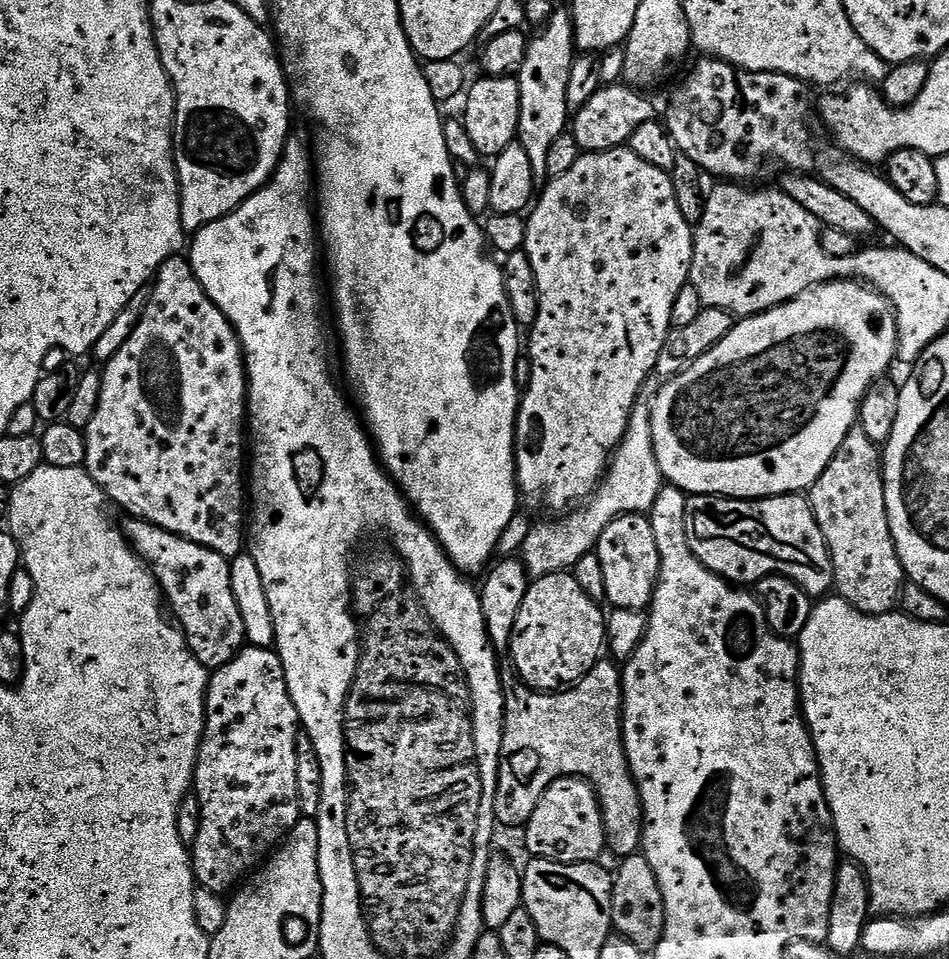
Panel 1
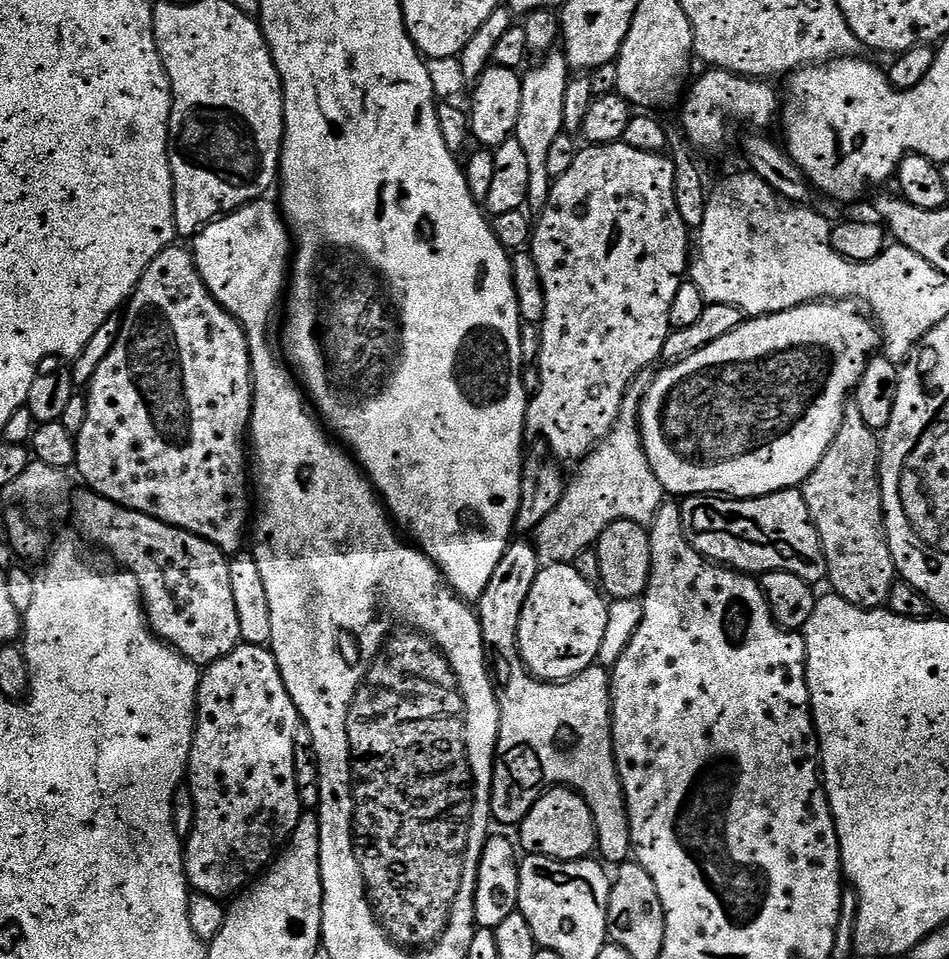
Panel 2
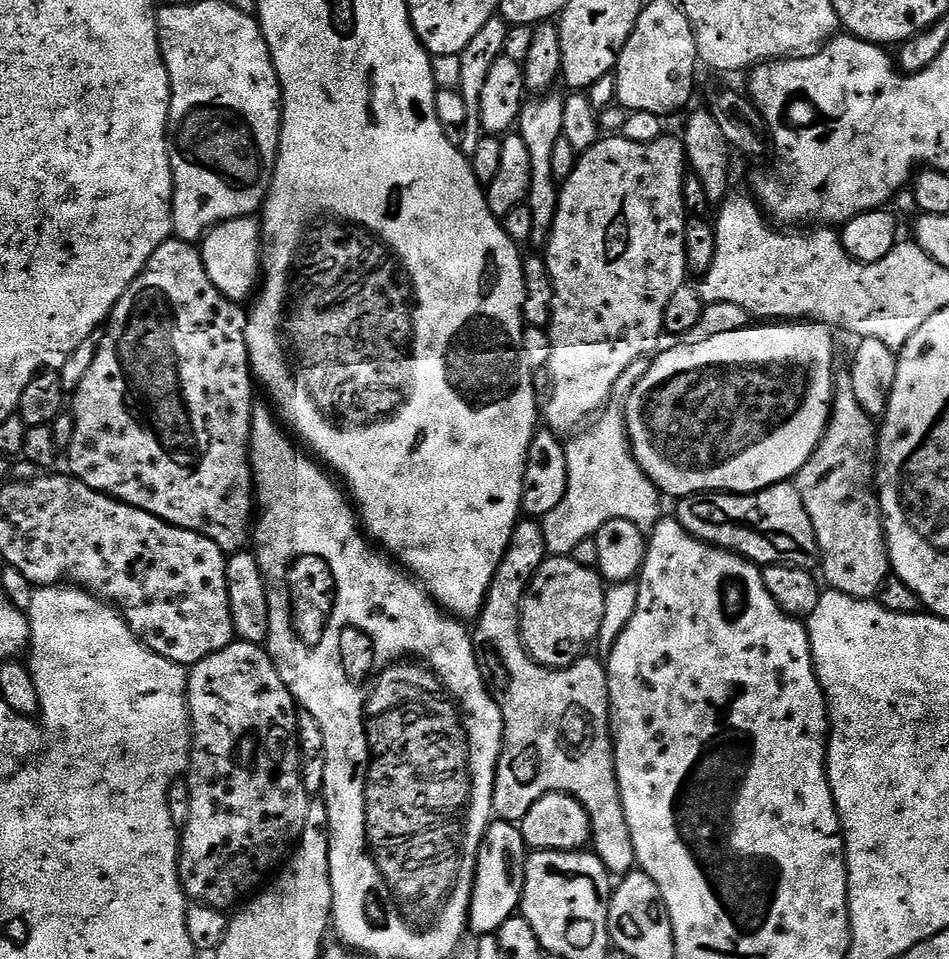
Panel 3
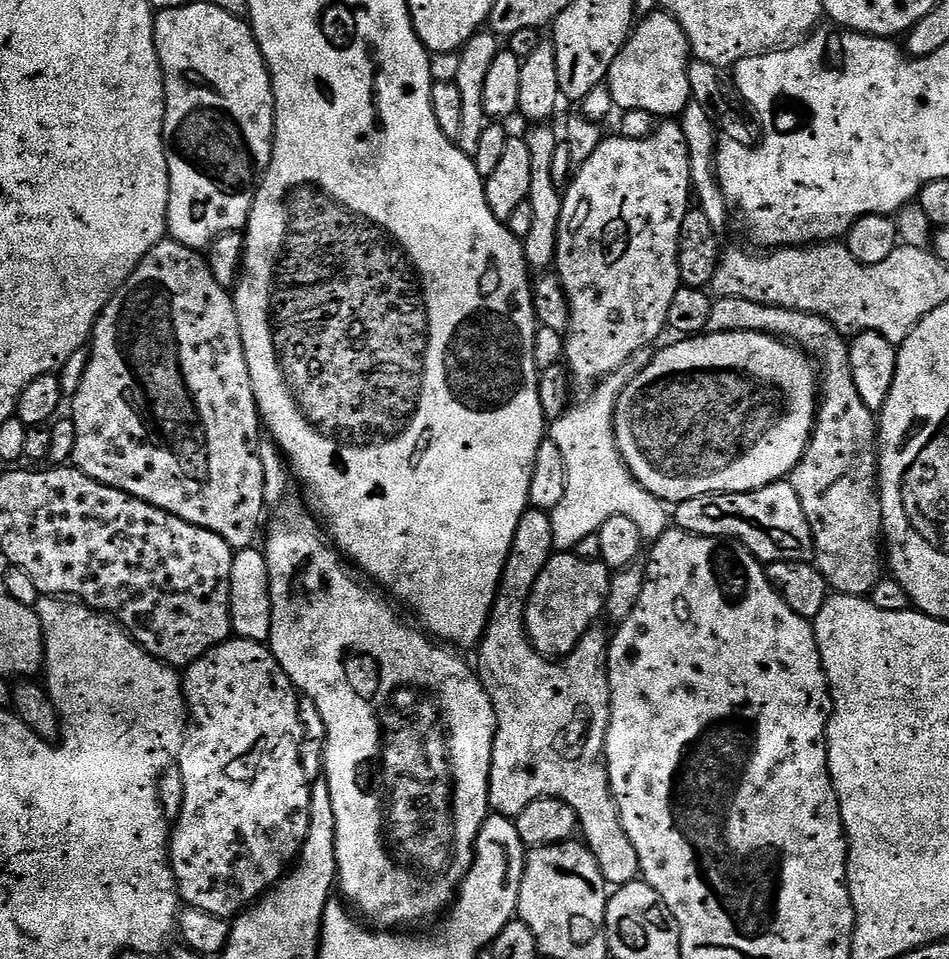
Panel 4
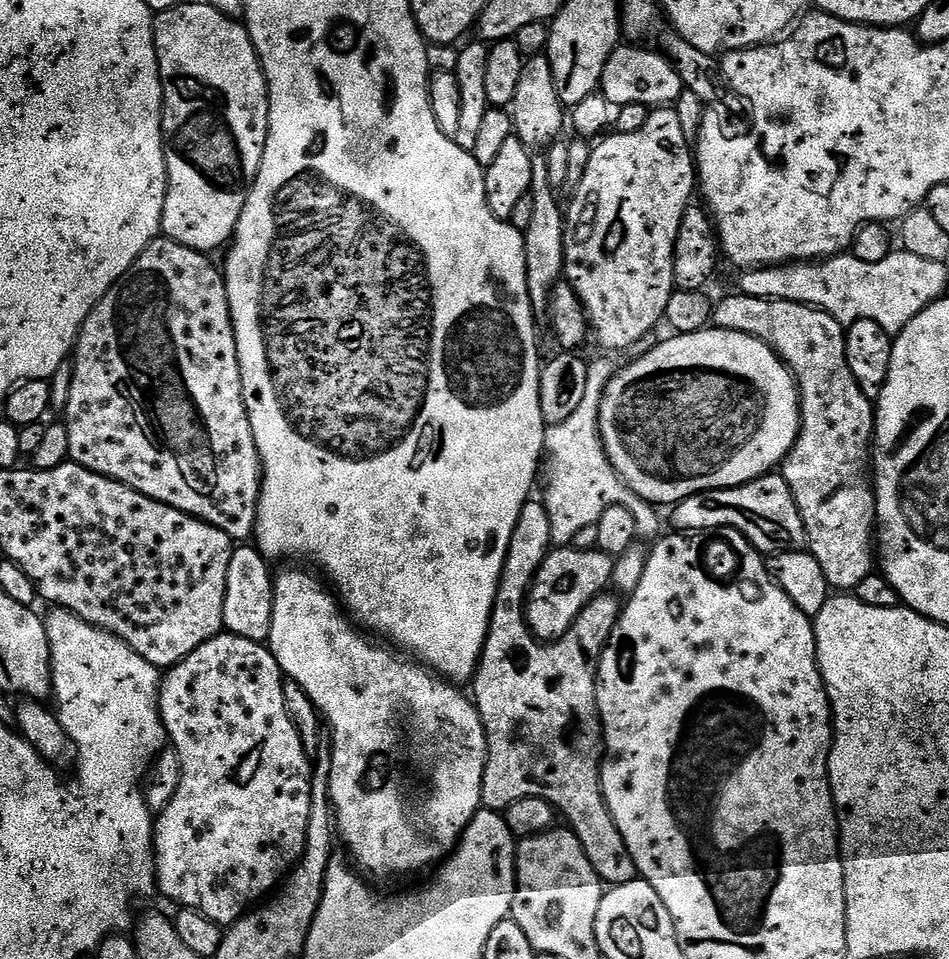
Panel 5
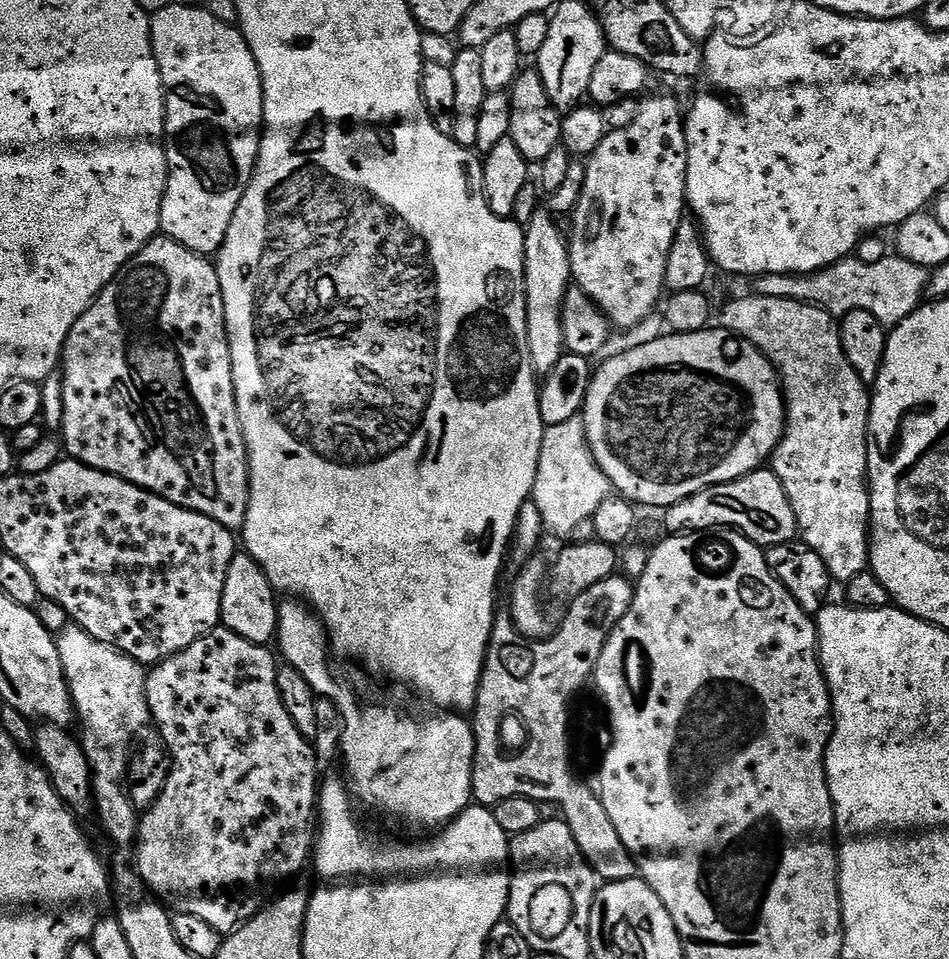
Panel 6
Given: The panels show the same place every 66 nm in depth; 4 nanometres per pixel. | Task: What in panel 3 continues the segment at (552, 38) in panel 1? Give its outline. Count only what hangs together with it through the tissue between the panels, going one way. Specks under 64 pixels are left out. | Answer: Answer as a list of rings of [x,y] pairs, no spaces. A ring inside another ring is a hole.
[[[544,94],[539,98],[532,98],[524,105],[518,121],[518,134],[522,142],[526,142],[526,150],[530,150],[530,190],[528,191],[527,204],[530,214],[534,214],[534,230],[531,243],[543,245],[552,230],[554,214],[560,201],[560,188],[550,170],[552,155],[554,155],[554,142],[562,139],[562,106],[564,96]]]

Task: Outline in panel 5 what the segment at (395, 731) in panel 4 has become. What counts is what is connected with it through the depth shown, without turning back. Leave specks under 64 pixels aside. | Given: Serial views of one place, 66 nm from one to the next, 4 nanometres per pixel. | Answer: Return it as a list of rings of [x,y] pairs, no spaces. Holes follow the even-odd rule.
[[[288,568],[285,572],[277,571],[272,586],[274,598],[274,614],[270,622],[270,634],[266,644],[271,648],[272,656],[278,662],[280,671],[291,683],[302,686],[312,700],[317,713],[328,719],[332,727],[332,773],[328,779],[328,795],[334,809],[334,824],[338,829],[338,836],[344,839],[348,852],[353,856],[355,867],[361,873],[372,876],[404,876],[407,872],[420,872],[423,868],[439,865],[448,859],[460,842],[460,835],[466,826],[476,817],[482,808],[482,778],[484,777],[484,763],[488,761],[488,741],[484,730],[484,723],[480,713],[476,711],[475,703],[467,695],[460,696],[455,683],[449,682],[443,676],[432,671],[427,664],[415,659],[407,660],[399,651],[369,638],[346,615],[333,589],[319,575],[311,576],[300,568]]]

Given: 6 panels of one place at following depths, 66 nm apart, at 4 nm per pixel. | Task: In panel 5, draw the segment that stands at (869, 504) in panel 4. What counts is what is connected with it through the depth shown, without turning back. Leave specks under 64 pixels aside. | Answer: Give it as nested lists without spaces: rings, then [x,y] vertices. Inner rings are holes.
[[[737,291],[735,295],[724,296],[721,300],[717,299],[715,301],[712,310],[712,324],[722,330],[734,330],[742,334],[750,334],[754,338],[766,342],[766,346],[773,348],[780,355],[781,360],[787,364],[788,369],[792,372],[792,377],[796,380],[796,385],[800,387],[800,433],[790,450],[790,454],[784,460],[782,475],[790,486],[790,490],[794,494],[794,502],[802,514],[802,522],[808,535],[807,551],[811,552],[814,558],[818,558],[818,566],[822,566],[822,574],[826,574],[829,589],[839,590],[844,594],[851,593],[858,586],[858,582],[862,582],[862,578],[866,578],[874,570],[874,533],[877,531],[878,525],[876,522],[874,480],[870,475],[870,457],[872,455],[872,438],[876,430],[876,413],[873,401],[859,388],[858,381],[855,380],[854,374],[851,373],[846,356],[845,325],[835,320],[829,312],[823,312],[820,308],[811,308],[809,304],[754,298],[741,291]]]

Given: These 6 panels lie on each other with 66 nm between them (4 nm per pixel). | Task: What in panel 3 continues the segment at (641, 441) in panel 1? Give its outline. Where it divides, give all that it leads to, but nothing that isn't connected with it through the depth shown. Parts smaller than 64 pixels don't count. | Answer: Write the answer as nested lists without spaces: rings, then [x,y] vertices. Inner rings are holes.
[[[646,356],[634,361],[626,374],[622,374],[620,383],[614,386],[608,405],[599,413],[598,419],[572,438],[577,440],[567,441],[566,498],[562,498],[562,502],[558,502],[558,506],[554,506],[554,510],[550,510],[550,514],[542,518],[544,547],[549,555],[571,555],[579,542],[593,539],[596,532],[602,530],[602,526],[606,526],[606,522],[611,520],[634,522],[638,530],[646,534],[651,534],[656,529],[656,523],[661,520],[662,493],[642,470],[642,466],[638,466],[624,421],[628,393],[642,382],[642,378],[646,378],[646,370],[650,370],[651,365],[652,360]]]

